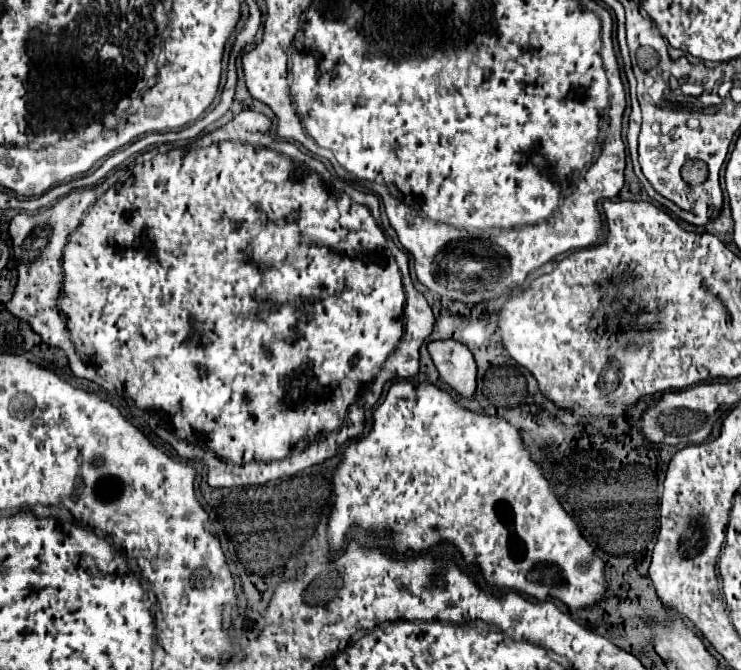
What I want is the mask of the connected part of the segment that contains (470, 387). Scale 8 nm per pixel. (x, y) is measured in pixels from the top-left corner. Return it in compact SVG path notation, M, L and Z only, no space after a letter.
M456 340L428 342L428 352L440 372L440 380L458 396L472 398L476 392L476 364L466 346Z

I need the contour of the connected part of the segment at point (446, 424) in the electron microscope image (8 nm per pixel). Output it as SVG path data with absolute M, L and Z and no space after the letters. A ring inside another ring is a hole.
M396 382L390 386L384 402L374 410L374 424L372 424L372 430L368 432L368 436L364 436L356 444L350 444L344 450L344 460L342 460L342 464L338 464L336 474L334 474L334 494L336 494L336 504L334 504L334 510L328 518L328 540L332 544L332 550L338 550L342 546L344 536L348 532L348 526L358 524L368 532L374 530L378 536L390 536L396 552L404 552L406 548L424 550L424 548L430 548L438 542L448 542L452 546L460 548L460 552L468 564L478 564L482 568L484 580L488 584L498 586L498 588L512 588L514 592L524 592L524 594L534 596L538 600L558 598L572 610L592 606L604 594L606 582L604 582L602 560L594 554L592 546L582 538L576 522L558 504L558 500L556 500L548 480L544 478L540 466L536 466L532 462L528 450L524 448L518 430L514 426L510 426L504 418L486 416L486 414L478 414L478 412L470 412L466 408L460 408L458 404L454 404L450 394L442 392L440 388L436 388L428 382L422 382L422 384L420 382Z

